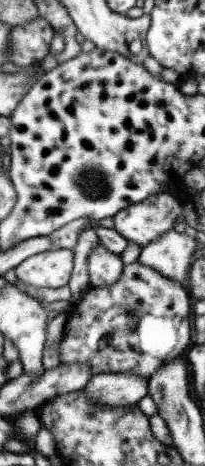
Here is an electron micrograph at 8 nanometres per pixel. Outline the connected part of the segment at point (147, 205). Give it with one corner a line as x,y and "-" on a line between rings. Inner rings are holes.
157,193
115,214
114,230
127,241
147,247
173,229
177,219
185,220
185,211
174,193

